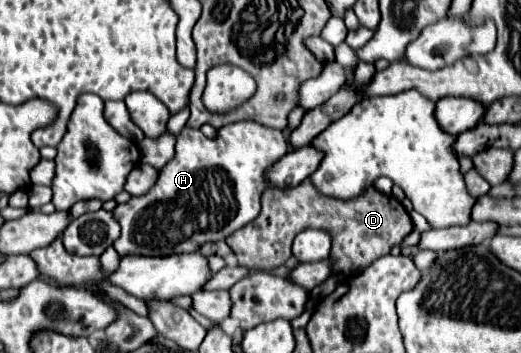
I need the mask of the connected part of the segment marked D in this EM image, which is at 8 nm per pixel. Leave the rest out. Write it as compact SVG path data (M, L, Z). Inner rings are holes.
M309 181L295 189L267 189L261 195L263 209L255 221L229 235L225 241L239 259L239 265L251 271L271 271L291 257L293 237L303 229L321 229L331 235L331 259L335 261L335 275L355 277L371 261L391 253L413 231L413 221L405 207L391 195L379 193L375 187L367 189L355 201L335 201L319 197Z

